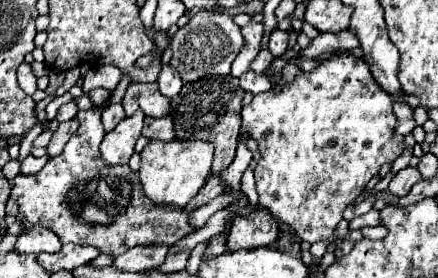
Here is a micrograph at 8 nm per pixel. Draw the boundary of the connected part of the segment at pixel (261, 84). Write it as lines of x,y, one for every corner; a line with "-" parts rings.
255,71
243,73
243,75
239,77
239,81
241,81
241,89
243,89
243,91
251,91
253,95
263,93
263,91
269,91
269,89
273,87
265,73
255,73

